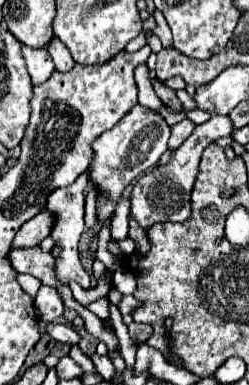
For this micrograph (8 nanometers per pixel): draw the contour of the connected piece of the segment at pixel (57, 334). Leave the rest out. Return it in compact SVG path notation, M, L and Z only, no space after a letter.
M49 324L47 332L49 332L49 336L51 336L53 340L63 342L63 344L69 344L69 346L73 346L73 344L79 344L79 342L81 342L79 332L77 332L77 330L73 330L71 326L63 326L63 324Z

